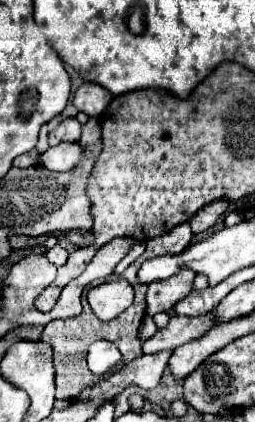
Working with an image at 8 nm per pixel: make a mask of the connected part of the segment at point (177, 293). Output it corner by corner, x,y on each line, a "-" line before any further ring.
180,269
168,281
156,281
148,285
146,293
146,313
156,315
160,311
170,311
180,299
192,291
196,273
192,269

